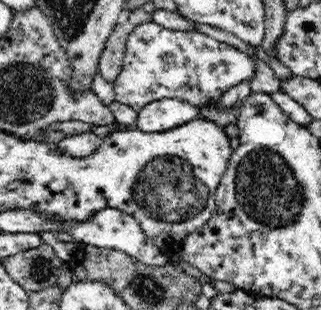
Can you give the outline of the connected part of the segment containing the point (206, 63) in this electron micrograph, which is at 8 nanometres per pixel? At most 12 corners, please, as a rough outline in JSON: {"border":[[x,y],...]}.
{"border":[[150,21],[128,34],[115,100],[215,106],[256,74],[244,51]]}

